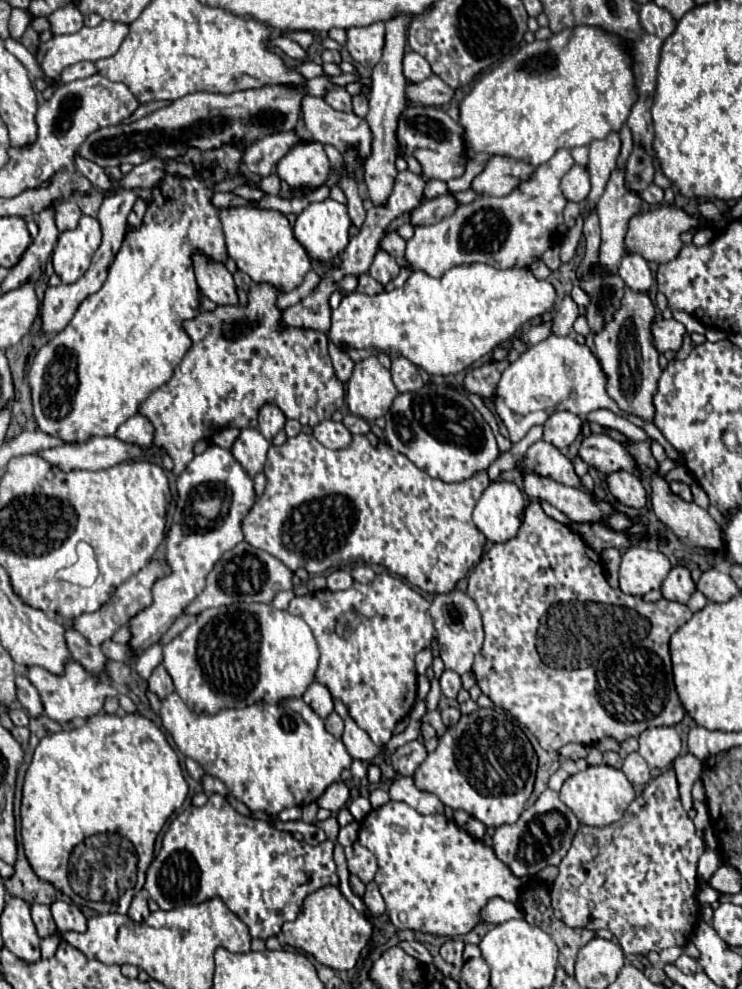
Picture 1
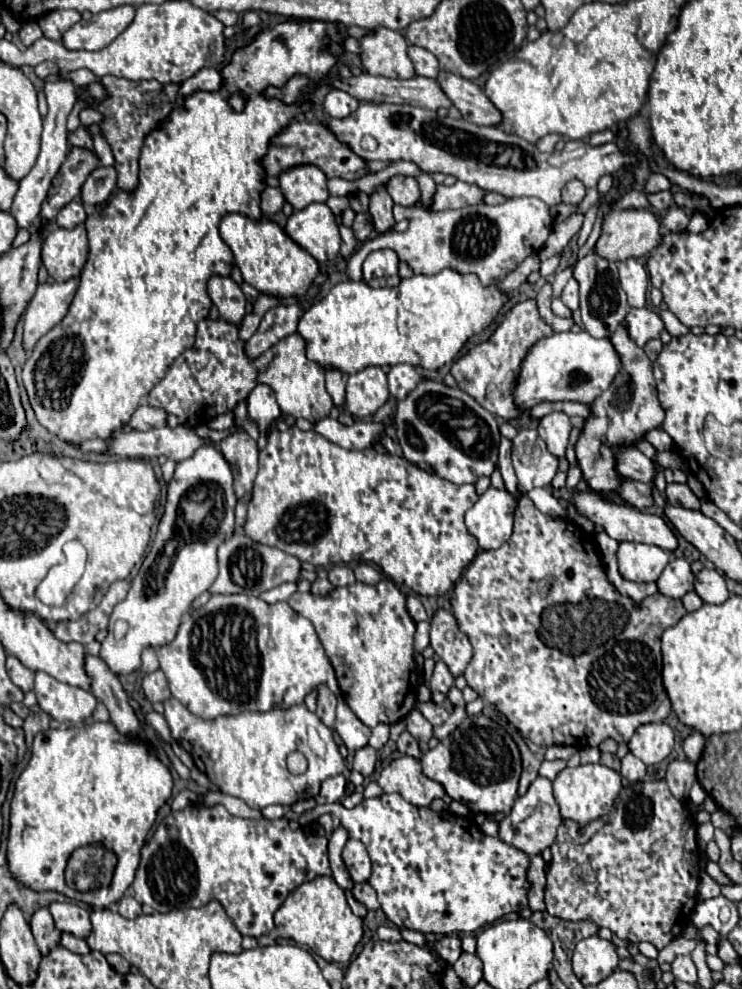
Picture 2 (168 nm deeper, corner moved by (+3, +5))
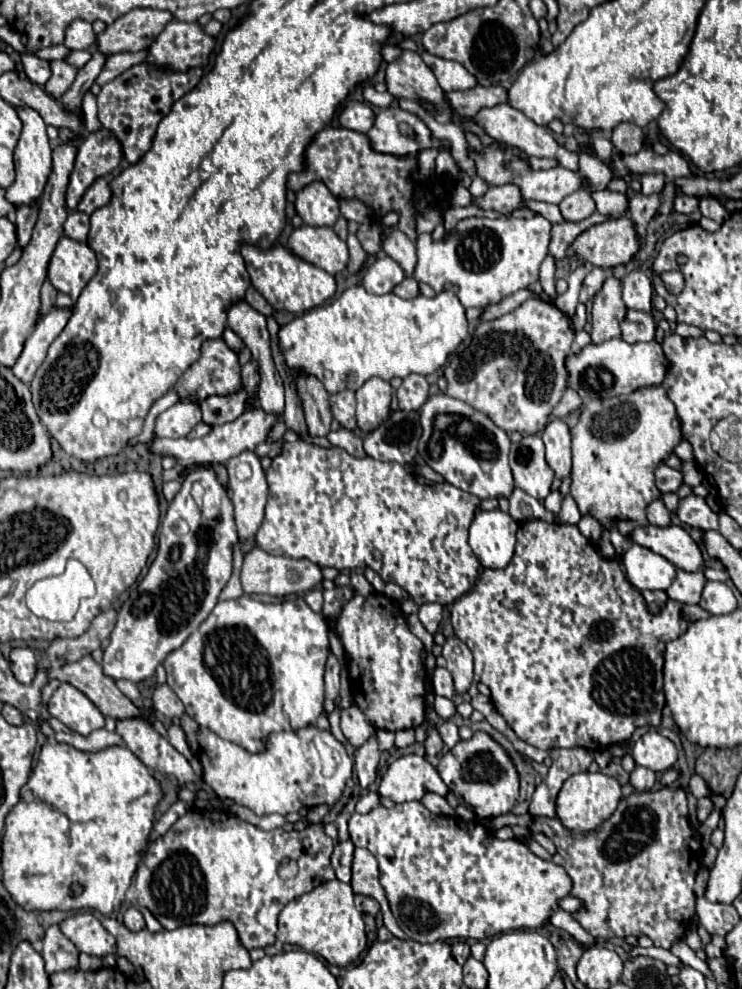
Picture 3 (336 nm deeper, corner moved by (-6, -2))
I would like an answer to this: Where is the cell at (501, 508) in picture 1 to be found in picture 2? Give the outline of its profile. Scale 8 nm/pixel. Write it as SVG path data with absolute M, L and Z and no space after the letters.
M489 487L481 497L479 501L465 513L465 525L467 525L467 531L477 539L479 547L483 551L491 551L491 549L499 549L509 537L511 537L511 529L513 529L513 511L517 507L517 501L503 489L495 489L495 487Z

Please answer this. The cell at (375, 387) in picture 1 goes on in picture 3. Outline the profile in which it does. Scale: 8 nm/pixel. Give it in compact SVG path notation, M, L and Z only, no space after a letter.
M370 378L356 390L356 416L358 428L368 434L390 416L392 386L382 378Z

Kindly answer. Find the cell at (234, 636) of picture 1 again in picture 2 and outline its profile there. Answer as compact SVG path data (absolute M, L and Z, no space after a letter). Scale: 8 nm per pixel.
M213 595L205 605L201 605L199 609L195 609L191 615L183 617L181 627L177 631L177 637L171 643L159 647L155 653L157 653L157 659L161 663L161 671L167 677L171 695L175 699L179 699L193 715L199 715L201 719L217 719L219 715L239 715L243 711L271 711L275 707L293 707L293 705L303 703L305 695L311 693L319 683L327 683L333 693L339 693L339 685L337 685L337 679L335 679L331 661L325 655L325 649L323 649L323 645L321 645L321 641L319 641L319 637L317 637L311 621L305 619L303 615L295 613L289 607L289 603L285 603L285 601L279 601L279 603L269 605L269 603L261 601L259 597L251 597L251 595Z

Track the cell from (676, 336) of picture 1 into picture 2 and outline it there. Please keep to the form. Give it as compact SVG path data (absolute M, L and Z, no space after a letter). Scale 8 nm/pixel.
M631 307L625 317L625 327L627 327L629 337L639 347L643 347L649 339L659 337L659 333L665 329L659 313L653 309L647 309L647 307L641 307L641 309Z

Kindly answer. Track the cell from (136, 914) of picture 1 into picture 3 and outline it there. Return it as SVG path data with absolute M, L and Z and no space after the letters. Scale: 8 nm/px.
M128 908L126 914L124 914L124 924L130 928L130 930L142 930L146 924L144 924L144 918L140 914L138 908Z

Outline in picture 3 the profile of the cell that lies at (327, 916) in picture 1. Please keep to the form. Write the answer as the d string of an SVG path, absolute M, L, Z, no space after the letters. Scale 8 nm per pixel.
M330 880L320 884L308 894L288 902L278 918L276 938L286 944L300 946L302 950L324 958L328 964L346 968L354 964L366 950L366 930L362 914L354 906L354 892L350 884Z

